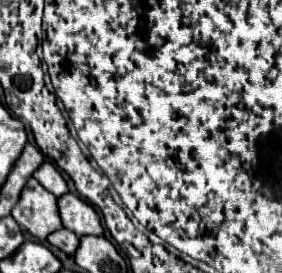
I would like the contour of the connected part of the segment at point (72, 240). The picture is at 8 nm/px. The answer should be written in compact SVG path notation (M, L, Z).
M62 228L62 230L54 232L54 234L50 234L50 236L48 236L48 242L50 242L52 246L60 248L62 252L70 254L70 256L74 254L74 250L78 250L78 236L76 236L74 232L66 230L66 228Z

